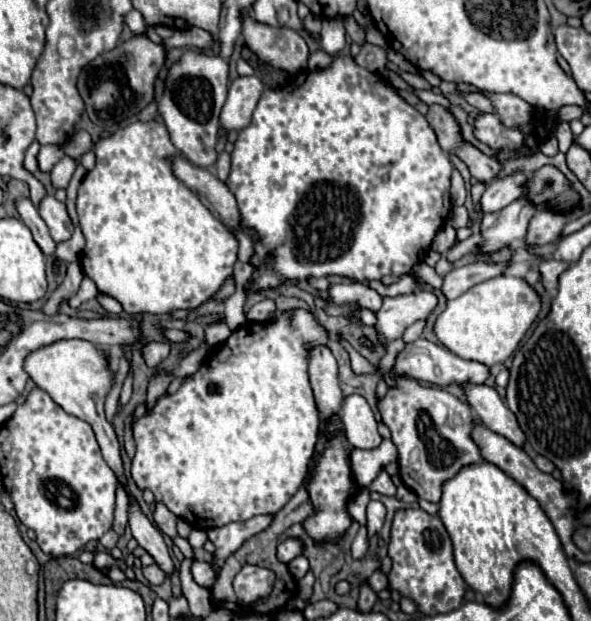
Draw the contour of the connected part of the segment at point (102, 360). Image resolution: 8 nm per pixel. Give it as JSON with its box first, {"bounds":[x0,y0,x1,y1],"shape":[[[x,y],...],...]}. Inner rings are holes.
{"bounds":[25,338,127,488],"shape":[[[75,338],[75,340],[59,340],[45,348],[39,348],[37,352],[31,352],[25,358],[25,372],[65,412],[69,412],[93,426],[93,432],[97,436],[105,462],[115,472],[117,480],[127,488],[127,476],[123,472],[123,462],[121,462],[121,444],[117,440],[113,426],[107,422],[105,412],[103,412],[105,398],[113,386],[113,372],[111,372],[109,364],[111,364],[111,356],[109,356],[107,348],[101,348],[93,342]]]}

